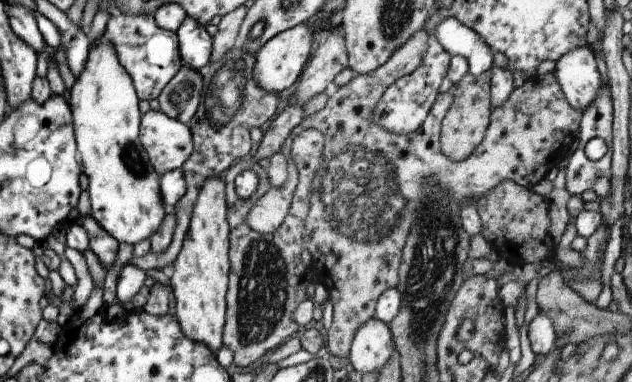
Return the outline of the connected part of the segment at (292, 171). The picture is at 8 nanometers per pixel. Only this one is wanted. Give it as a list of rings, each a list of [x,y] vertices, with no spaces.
[[[417,29],[403,45],[393,51],[389,59],[379,65],[377,69],[366,74],[354,75],[353,79],[338,87],[336,91],[329,95],[325,106],[316,113],[303,118],[287,135],[280,152],[287,160],[287,179],[281,187],[273,187],[259,197],[253,207],[247,213],[247,225],[251,231],[261,234],[271,234],[282,224],[284,217],[291,203],[292,193],[298,182],[298,173],[292,160],[290,159],[290,148],[292,141],[307,128],[313,128],[322,133],[323,147],[321,147],[321,165],[314,173],[311,181],[311,193],[309,195],[309,209],[304,220],[303,227],[303,248],[309,251],[311,259],[321,261],[321,282],[327,290],[329,301],[333,307],[331,325],[327,331],[327,339],[324,346],[327,355],[333,357],[343,357],[348,355],[348,349],[353,339],[353,333],[374,315],[374,305],[377,297],[386,289],[395,288],[398,282],[398,265],[400,264],[402,247],[405,245],[405,238],[415,219],[417,213],[421,213],[421,203],[423,199],[418,197],[413,200],[414,185],[422,177],[431,177],[437,185],[441,185],[449,199],[463,205],[467,199],[479,199],[487,191],[491,191],[497,183],[501,181],[513,181],[517,185],[529,189],[538,181],[545,178],[549,169],[557,168],[557,165],[567,155],[569,144],[578,137],[579,121],[581,111],[573,109],[565,101],[565,97],[560,90],[557,81],[552,74],[533,75],[525,80],[521,87],[515,87],[509,95],[507,101],[501,107],[490,107],[489,123],[481,139],[481,143],[473,149],[473,153],[464,160],[454,162],[449,160],[440,150],[440,125],[441,120],[452,102],[452,92],[438,93],[436,101],[428,111],[427,117],[415,131],[407,135],[393,135],[379,127],[373,121],[373,107],[383,95],[383,91],[397,81],[401,76],[411,73],[419,67],[425,51],[427,51],[427,33]]]

